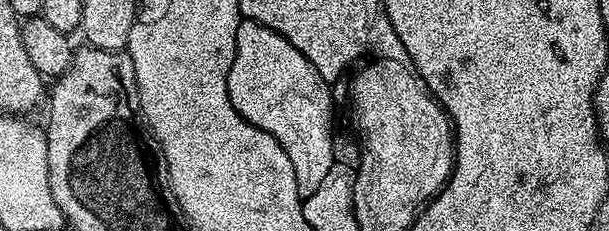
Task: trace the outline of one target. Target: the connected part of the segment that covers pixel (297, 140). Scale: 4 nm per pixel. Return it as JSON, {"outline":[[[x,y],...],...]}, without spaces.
{"outline":[[[243,18],[236,29],[236,53],[232,61],[232,69],[228,73],[228,97],[232,101],[232,105],[236,109],[236,113],[240,113],[240,117],[244,117],[244,121],[248,121],[252,125],[259,127],[264,133],[268,133],[272,137],[276,137],[276,141],[284,149],[284,153],[288,153],[288,161],[292,161],[292,173],[296,173],[296,185],[298,186],[299,196],[305,197],[316,193],[316,189],[320,189],[320,181],[324,181],[324,177],[328,177],[328,173],[334,168],[336,162],[336,122],[334,123],[334,111],[336,115],[336,105],[334,109],[334,99],[330,96],[332,91],[331,84],[326,83],[320,73],[316,71],[312,63],[308,61],[308,57],[304,57],[299,49],[296,49],[285,39],[279,32],[258,24],[254,20]]]}

